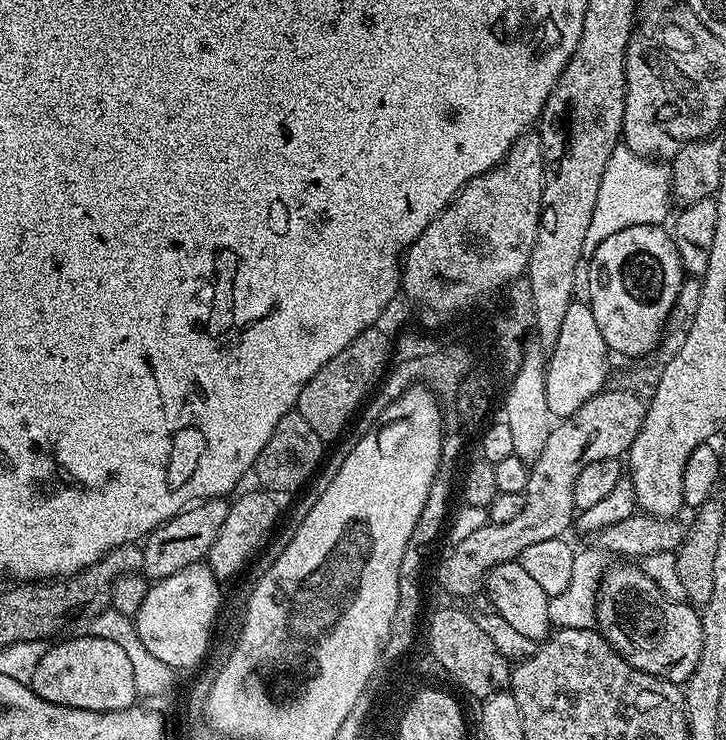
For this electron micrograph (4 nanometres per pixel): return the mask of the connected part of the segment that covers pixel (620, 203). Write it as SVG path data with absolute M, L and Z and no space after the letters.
M618 146L606 162L606 174L602 174L602 186L598 186L598 202L594 202L594 215L586 230L585 253L591 254L610 234L643 224L663 225L669 219L668 204L672 199L672 174L659 159L639 156L626 146Z

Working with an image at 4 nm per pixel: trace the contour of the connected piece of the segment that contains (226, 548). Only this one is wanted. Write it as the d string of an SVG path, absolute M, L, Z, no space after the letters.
M264 490L255 491L229 503L226 523L222 525L218 538L214 538L214 546L210 546L208 551L206 562L221 582L227 582L231 576L238 575L248 563L252 564L277 531L276 519L280 516L280 508L276 505L277 497Z

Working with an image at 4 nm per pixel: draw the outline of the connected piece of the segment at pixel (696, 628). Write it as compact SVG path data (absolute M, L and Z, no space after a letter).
M616 563L600 579L595 627L630 666L671 684L683 685L690 674L694 674L694 666L698 666L698 658L702 655L699 611L687 602L668 599L639 563Z

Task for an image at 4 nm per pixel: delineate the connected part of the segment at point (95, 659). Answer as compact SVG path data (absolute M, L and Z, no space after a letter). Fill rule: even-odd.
M87 634L76 636L73 640L63 640L56 642L61 644L53 643L45 647L34 670L30 686L38 698L95 712L126 710L137 703L134 666L130 666L130 658L126 658L124 651L115 642L106 642L106 638Z

